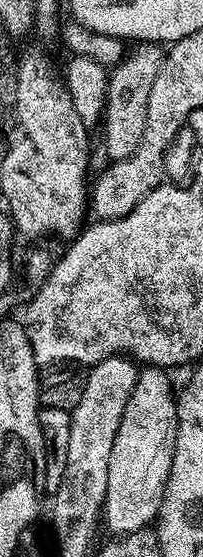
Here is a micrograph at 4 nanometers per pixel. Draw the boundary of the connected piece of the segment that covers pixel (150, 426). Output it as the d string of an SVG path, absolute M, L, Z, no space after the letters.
M146 367L139 372L132 395L124 407L116 439L112 443L112 455L108 455L108 491L102 504L101 524L111 529L111 534L141 533L146 525L155 520L160 511L162 496L172 471L172 455L178 426L178 403L175 390L170 390L170 381L166 378L167 370L162 367Z

